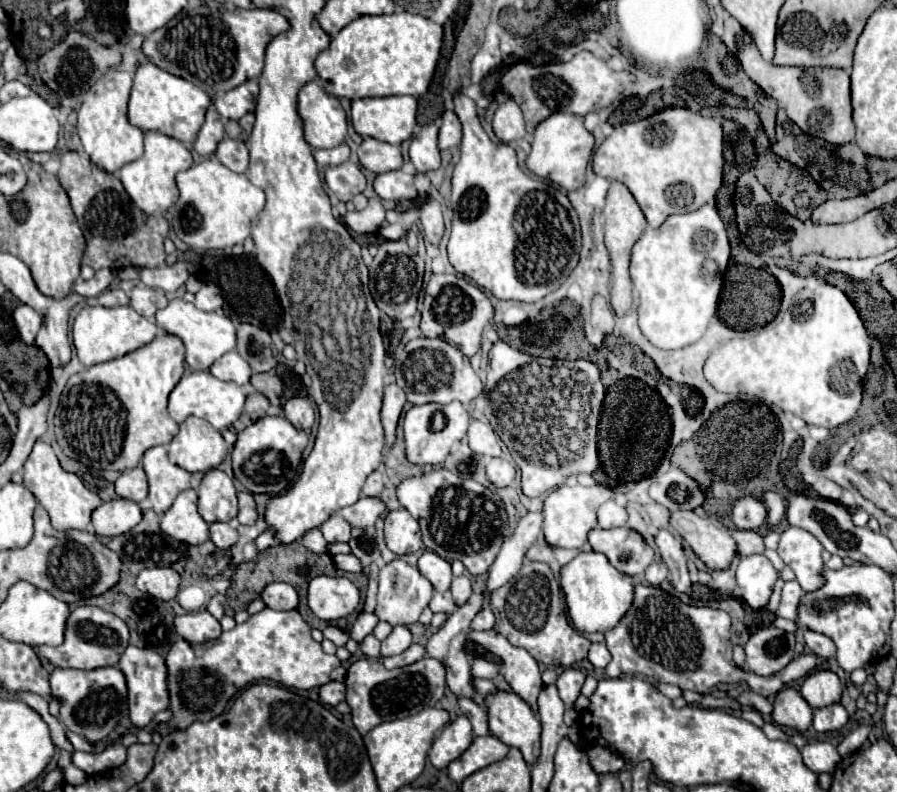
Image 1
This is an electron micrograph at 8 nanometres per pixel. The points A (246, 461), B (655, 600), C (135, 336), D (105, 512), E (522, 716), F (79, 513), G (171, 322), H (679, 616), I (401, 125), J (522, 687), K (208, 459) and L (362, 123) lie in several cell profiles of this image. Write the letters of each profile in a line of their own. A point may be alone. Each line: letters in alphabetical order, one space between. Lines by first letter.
A
B H
C
D
E
F
G
I L
J
K

